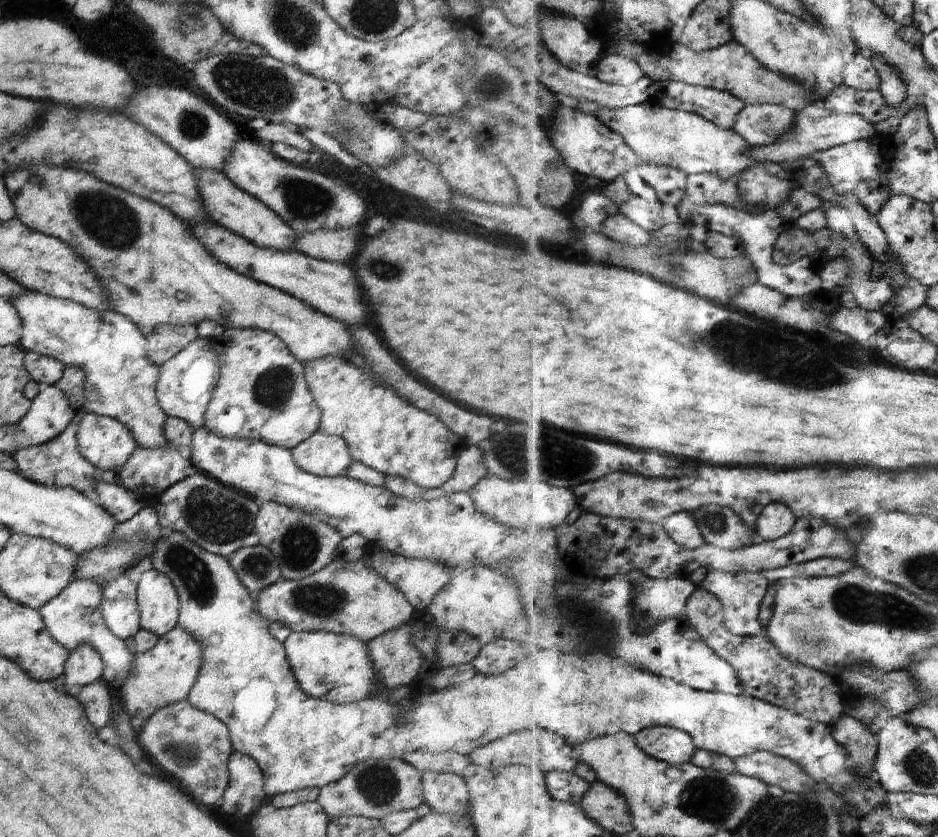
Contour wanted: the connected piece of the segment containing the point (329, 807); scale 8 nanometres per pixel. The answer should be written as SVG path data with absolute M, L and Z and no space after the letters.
M398 757L368 759L356 763L341 779L325 784L317 798L330 820L342 817L378 819L406 809L415 809L425 802L420 770Z

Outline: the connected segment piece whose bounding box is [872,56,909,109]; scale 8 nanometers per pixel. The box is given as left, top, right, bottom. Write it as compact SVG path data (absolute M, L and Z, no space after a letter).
M875 56L872 59L873 63L877 65L877 69L881 72L883 80L881 90L888 99L889 105L900 109L906 99L909 98L909 86L903 74L897 67L890 66L884 57Z

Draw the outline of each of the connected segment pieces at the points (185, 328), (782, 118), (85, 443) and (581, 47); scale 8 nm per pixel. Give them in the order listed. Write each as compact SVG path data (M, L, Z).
M161 324L146 331L146 358L160 366L194 342L198 336L197 325Z
M757 104L748 105L743 110L733 129L752 147L761 147L787 135L794 123L797 123L797 111L794 109L779 104Z
M87 412L77 425L76 438L79 451L100 472L113 470L117 473L122 468L122 465L126 464L132 451L137 447L132 433L119 420Z
M550 12L542 18L542 32L550 50L568 66L594 64L602 58L604 44L576 18Z

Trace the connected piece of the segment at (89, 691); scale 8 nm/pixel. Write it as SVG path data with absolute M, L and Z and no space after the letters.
M107 679L83 686L74 698L82 704L86 718L96 730L104 728L110 722L110 695L108 695Z

